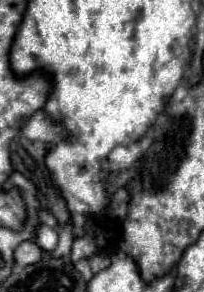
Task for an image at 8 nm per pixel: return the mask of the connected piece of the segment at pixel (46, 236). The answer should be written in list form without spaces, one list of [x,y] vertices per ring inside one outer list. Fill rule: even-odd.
[[[43,224],[43,226],[37,226],[35,230],[37,230],[37,232],[35,232],[35,234],[37,234],[37,240],[33,238],[33,242],[35,242],[39,248],[43,248],[43,250],[53,250],[53,248],[57,246],[57,238],[59,238],[59,236],[57,236],[57,232],[55,232],[53,228],[49,228],[49,226]]]

